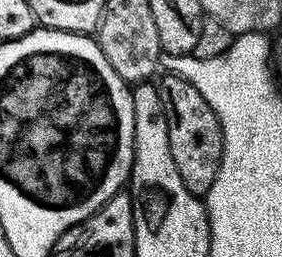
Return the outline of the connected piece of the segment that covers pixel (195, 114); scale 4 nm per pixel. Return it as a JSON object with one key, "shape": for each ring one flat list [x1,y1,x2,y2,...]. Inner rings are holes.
{"shape":[[174,73,164,74,164,79,158,80,161,105,165,109,165,125,169,125,169,151,173,153,173,165,177,165,177,173,181,173,181,181,189,193,200,197,206,197,209,189,213,189,213,181,217,181,217,173,223,156,223,130,219,124,217,113,209,109,209,101,197,93,197,89,185,77]]}

